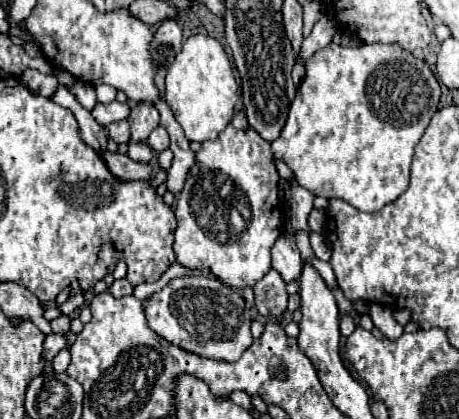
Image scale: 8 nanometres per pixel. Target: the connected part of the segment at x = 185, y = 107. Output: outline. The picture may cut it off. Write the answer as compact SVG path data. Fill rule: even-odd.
M193 34L183 42L183 50L177 54L175 62L167 68L167 94L165 102L181 124L185 138L191 142L215 140L219 132L227 128L235 114L237 102L237 82L233 76L231 62L221 46L211 36Z

